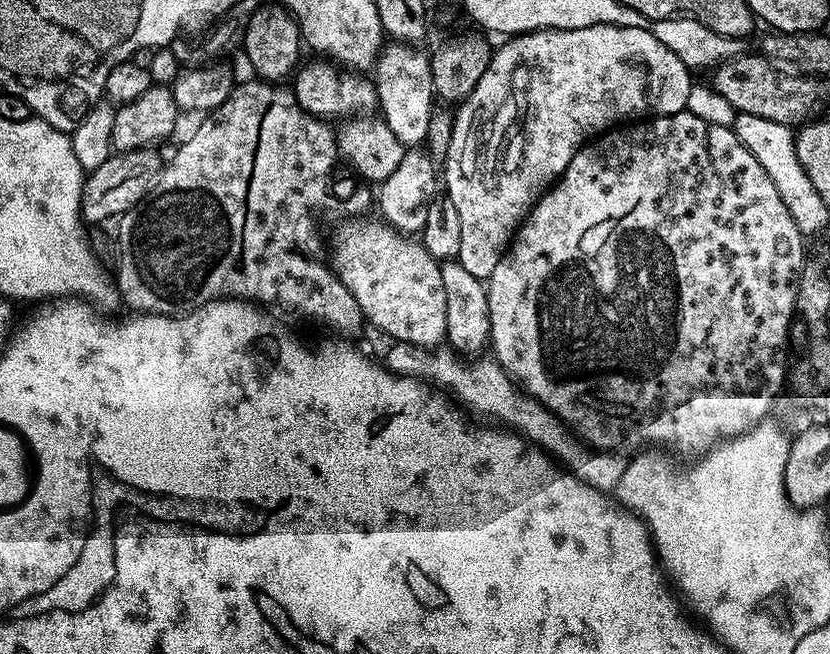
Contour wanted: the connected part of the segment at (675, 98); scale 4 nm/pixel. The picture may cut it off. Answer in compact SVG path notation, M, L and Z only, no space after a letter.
M595 24L589 28L546 28L538 32L517 35L515 38L509 39L512 40L509 44L504 44L500 49L496 48L491 53L488 69L482 74L476 88L459 105L460 113L456 118L454 117L452 124L451 155L442 165L442 180L443 183L444 180L448 183L446 200L447 203L454 206L454 210L458 210L458 223L462 225L462 246L458 259L467 273L474 274L474 278L486 282L490 278L490 274L494 274L494 266L498 266L498 262L504 257L508 245L512 243L512 237L519 232L524 217L531 212L540 197L560 179L566 166L574 158L576 149L581 147L585 141L619 125L627 116L636 116L632 118L644 118L649 114L653 117L673 116L689 107L688 99L692 96L692 78L688 74L690 72L689 65L684 63L677 52L668 49L649 29L647 32L646 28L644 26L619 28L613 24Z

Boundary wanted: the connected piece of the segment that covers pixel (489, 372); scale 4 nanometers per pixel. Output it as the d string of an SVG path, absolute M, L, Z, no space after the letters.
M396 342L391 346L393 348L389 350L388 361L386 361L389 372L394 372L398 376L423 378L428 382L437 380L438 383L445 384L450 391L456 392L457 398L465 400L470 407L477 408L480 412L489 412L490 415L505 420L505 422L500 422L511 426L519 435L527 438L533 445L539 446L549 457L559 461L573 476L579 476L584 483L600 489L605 494L611 493L618 486L618 478L622 478L624 473L625 461L623 459L612 460L616 458L601 454L581 443L573 433L565 428L556 415L521 391L512 377L500 364L496 363L495 359L480 358L469 363L472 365L467 368L466 365L459 364L459 362L464 362L461 362L457 353L451 350L443 350L444 352L436 350L429 354L423 349L415 348L412 344Z

